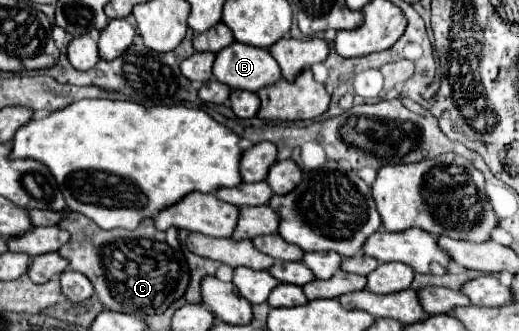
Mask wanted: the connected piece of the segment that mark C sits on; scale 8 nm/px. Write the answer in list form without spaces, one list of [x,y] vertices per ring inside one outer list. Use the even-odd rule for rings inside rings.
[[[69,213],[59,227],[69,231],[71,239],[57,253],[71,263],[71,269],[83,273],[93,283],[95,295],[107,309],[133,315],[159,315],[185,295],[191,277],[175,227],[159,231],[153,219],[145,219],[135,231],[103,231],[79,213]]]

